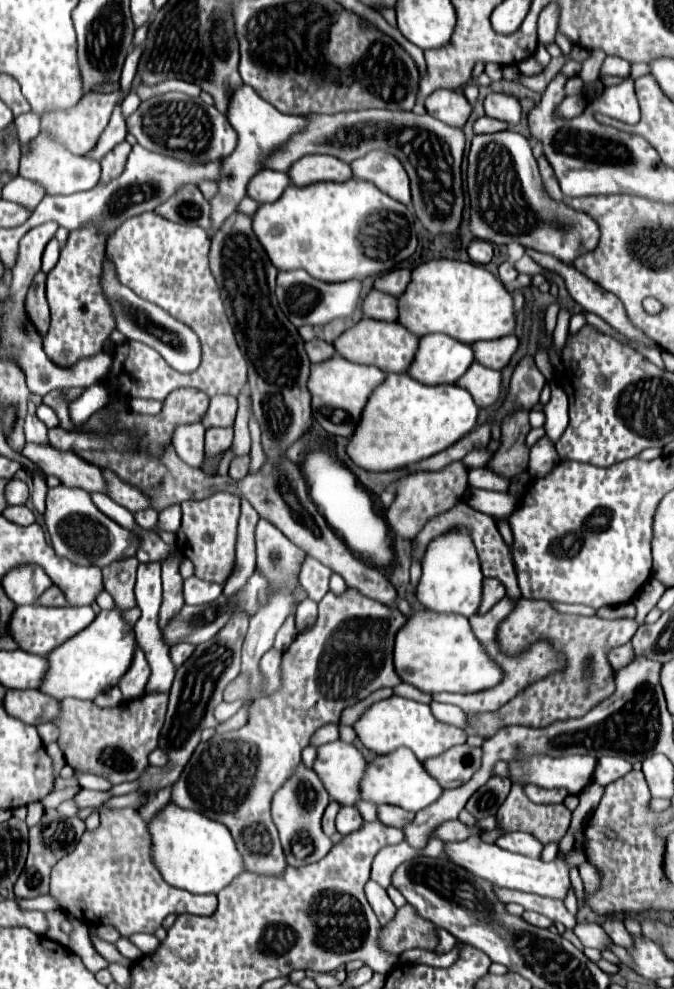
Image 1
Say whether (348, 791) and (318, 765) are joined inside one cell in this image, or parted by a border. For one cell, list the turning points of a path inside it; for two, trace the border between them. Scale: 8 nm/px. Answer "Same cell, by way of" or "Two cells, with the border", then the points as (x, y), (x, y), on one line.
Same cell, by way of (335, 775)

